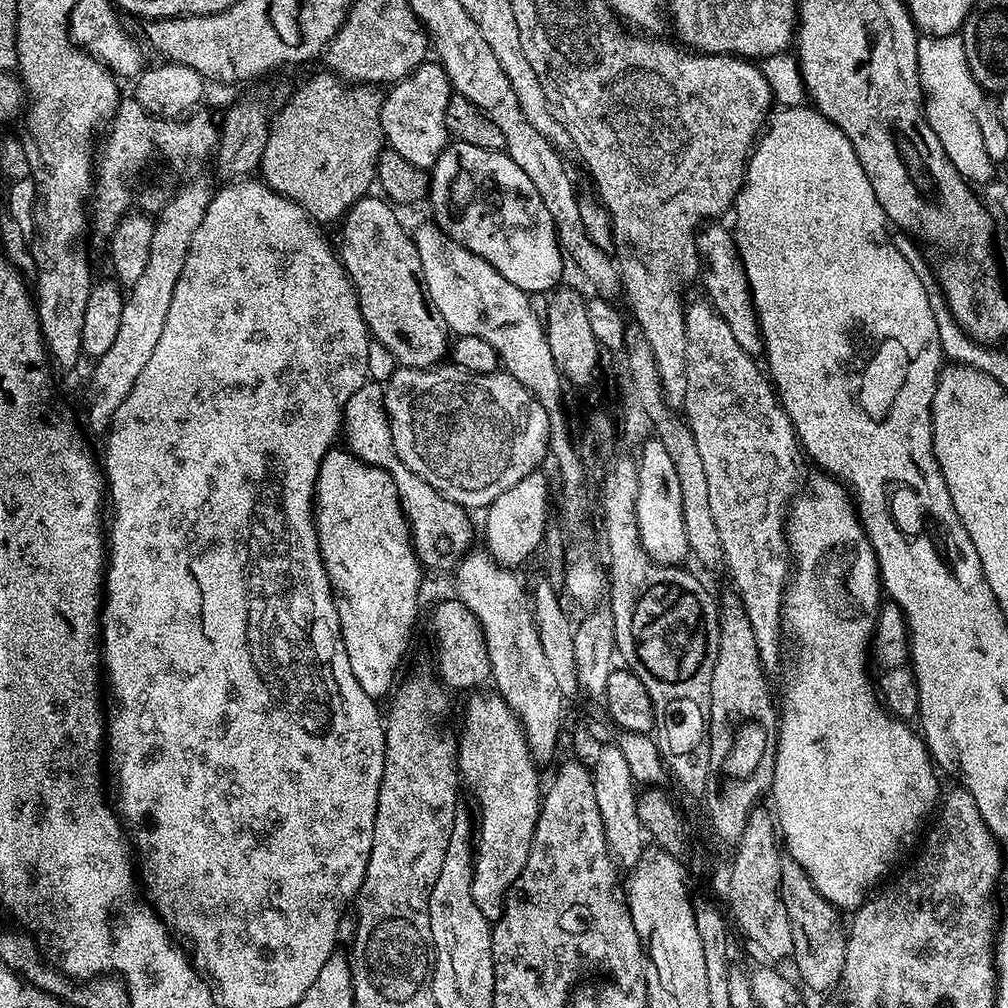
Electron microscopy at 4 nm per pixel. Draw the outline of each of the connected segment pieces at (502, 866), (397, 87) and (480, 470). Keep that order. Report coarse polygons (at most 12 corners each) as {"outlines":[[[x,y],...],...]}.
{"outlines":[[[474,696],[458,771],[480,807],[472,897],[499,920],[542,784],[520,718]],[[439,62],[387,89],[387,147],[431,169],[450,143]],[[400,366],[392,445],[487,509],[541,467],[550,422],[506,371]]]}

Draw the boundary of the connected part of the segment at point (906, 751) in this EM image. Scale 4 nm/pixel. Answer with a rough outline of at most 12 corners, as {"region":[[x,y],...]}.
{"region":[[827,474],[786,516],[770,800],[855,910],[941,799],[868,677],[880,568]]}

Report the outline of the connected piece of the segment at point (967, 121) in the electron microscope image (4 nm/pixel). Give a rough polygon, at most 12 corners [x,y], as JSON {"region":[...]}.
{"region":[[956,38],[921,39],[924,114],[965,180],[993,179]]}

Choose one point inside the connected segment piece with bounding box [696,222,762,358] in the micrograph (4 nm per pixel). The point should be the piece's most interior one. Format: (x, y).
(727, 289)

